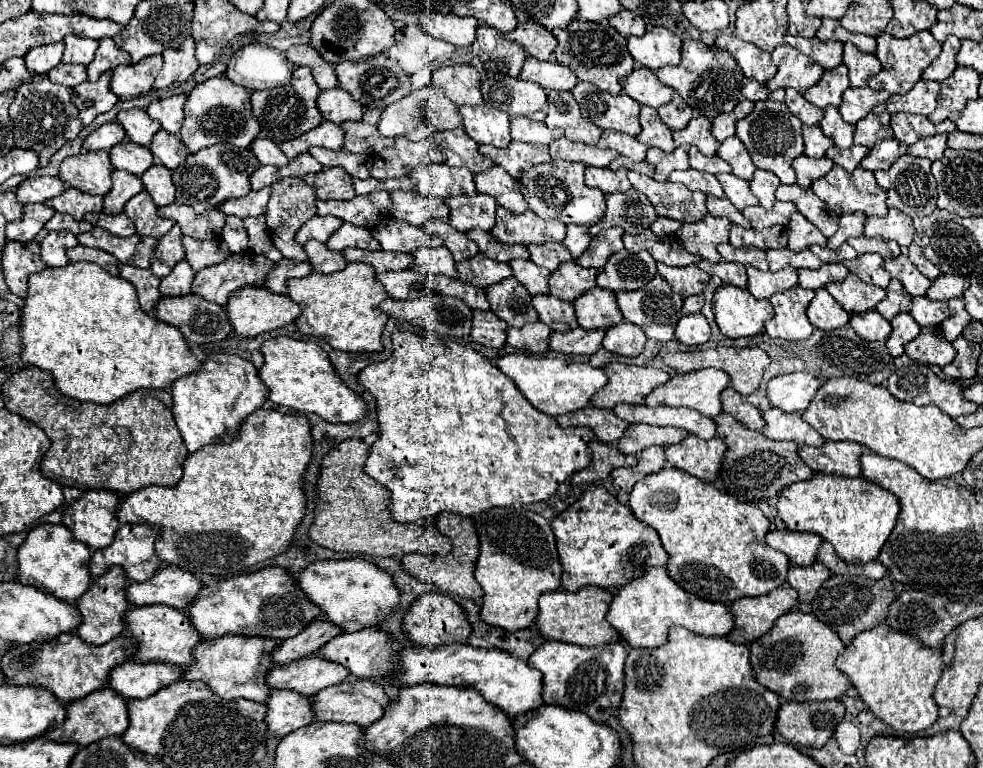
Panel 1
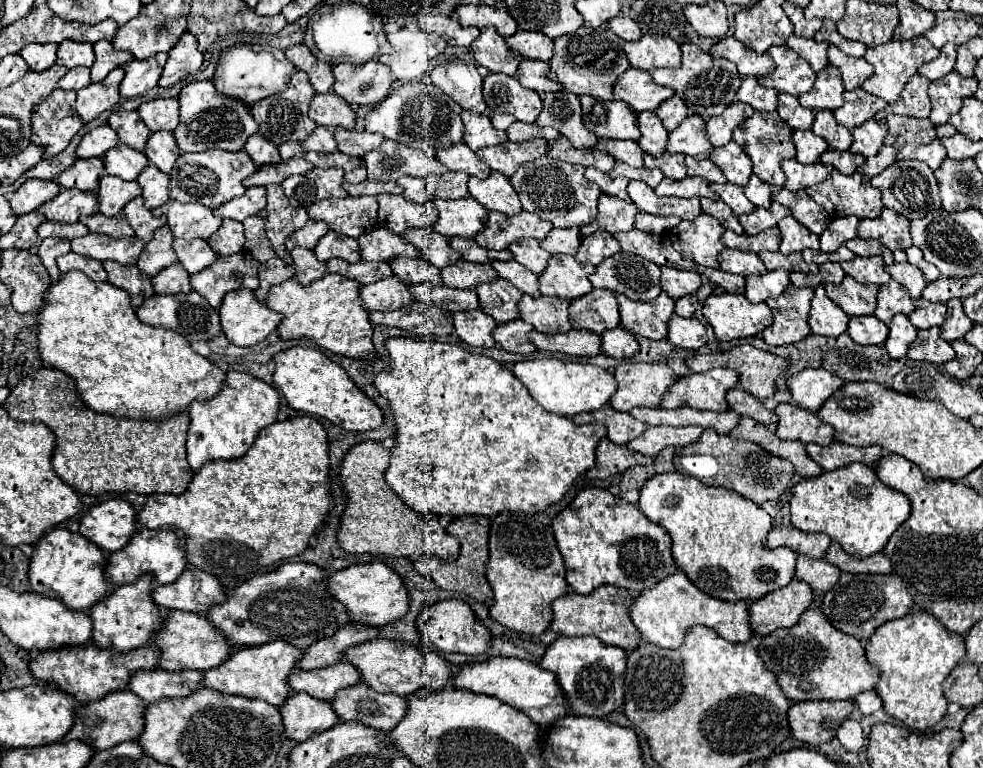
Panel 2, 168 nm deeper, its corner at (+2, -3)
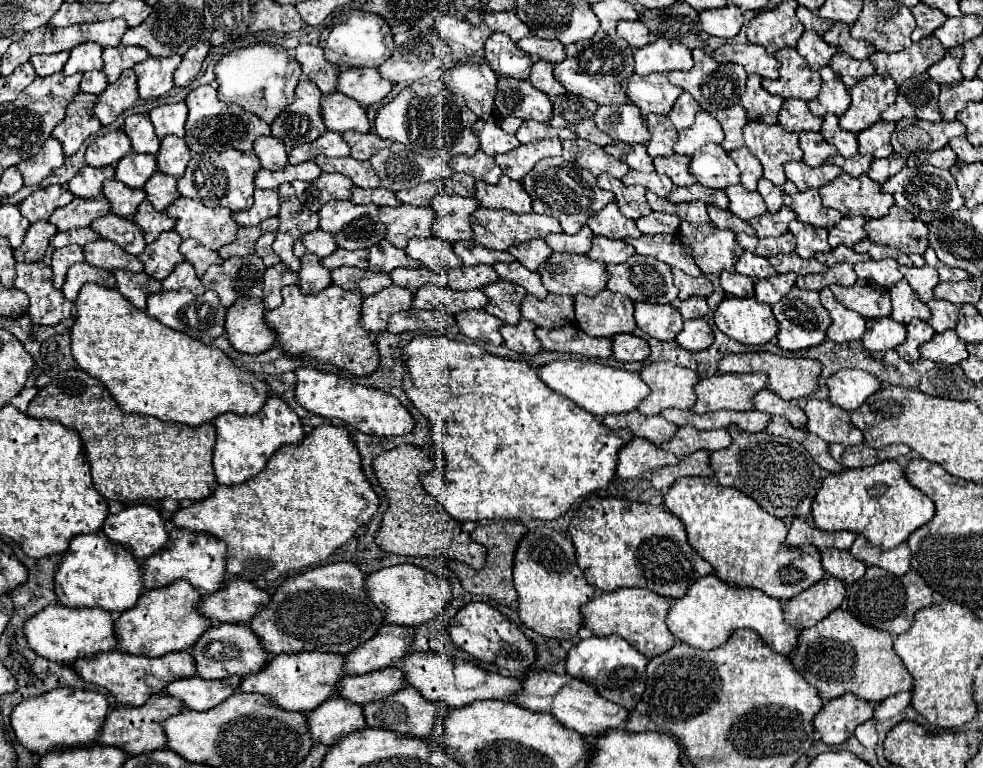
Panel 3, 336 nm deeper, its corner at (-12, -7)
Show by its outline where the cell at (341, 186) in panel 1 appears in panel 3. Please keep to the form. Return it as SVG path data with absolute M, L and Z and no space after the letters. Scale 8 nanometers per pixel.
M322 173L314 181L292 181L292 187L300 203L312 211L318 211L330 199L348 201L352 195L352 181L340 173Z

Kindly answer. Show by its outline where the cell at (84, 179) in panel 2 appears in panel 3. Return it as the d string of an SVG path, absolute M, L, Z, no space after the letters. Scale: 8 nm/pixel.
M86 165L82 171L78 171L72 177L72 181L68 183L68 189L74 197L92 199L92 197L98 197L102 193L104 179L112 179L112 177L114 177L114 167L94 169L94 167Z

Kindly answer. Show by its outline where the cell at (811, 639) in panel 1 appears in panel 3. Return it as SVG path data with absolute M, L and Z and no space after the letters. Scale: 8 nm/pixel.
M834 609L826 619L800 633L800 645L790 657L798 673L820 691L824 701L844 693L880 703L890 695L910 691L912 675L894 651L892 635L860 623L850 611Z

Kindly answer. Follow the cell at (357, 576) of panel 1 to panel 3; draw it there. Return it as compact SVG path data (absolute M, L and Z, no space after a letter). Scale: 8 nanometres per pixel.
M396 565L384 567L366 577L366 591L370 599L384 613L386 624L422 625L436 619L452 599L452 587L446 579L432 575L424 567Z

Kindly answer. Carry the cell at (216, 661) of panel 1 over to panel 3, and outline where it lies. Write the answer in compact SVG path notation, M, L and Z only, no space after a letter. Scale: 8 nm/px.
M304 651L298 655L276 655L258 675L248 675L240 691L244 693L260 693L270 697L276 705L288 711L302 711L310 713L328 697L336 695L338 681L344 677L344 657L336 653L318 653L318 651Z

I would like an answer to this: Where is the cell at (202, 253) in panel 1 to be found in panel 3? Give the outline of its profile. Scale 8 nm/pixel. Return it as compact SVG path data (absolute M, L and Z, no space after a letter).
M196 239L182 241L180 253L182 253L184 259L194 267L194 271L196 271L198 277L202 277L210 265L220 265L220 263L222 263L222 259L218 257L216 251L206 249L206 247L200 245Z

